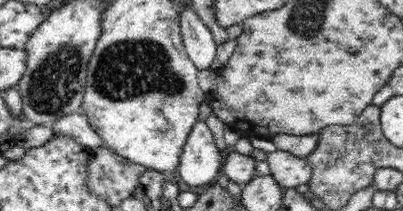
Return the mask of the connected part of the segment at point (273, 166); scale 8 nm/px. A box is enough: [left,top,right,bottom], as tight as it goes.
[267,149,311,189]

